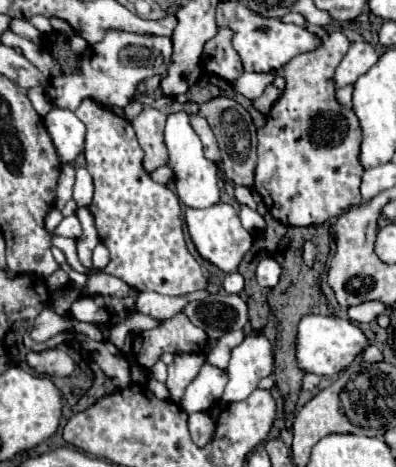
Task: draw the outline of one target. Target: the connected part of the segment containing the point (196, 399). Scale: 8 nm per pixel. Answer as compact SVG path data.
M205 364L197 378L187 386L187 392L181 400L181 408L189 414L211 410L223 394L227 384L227 370L213 364Z

